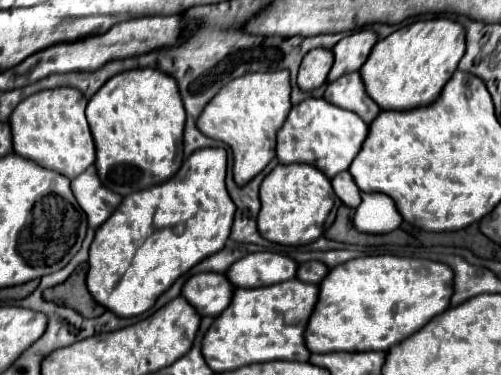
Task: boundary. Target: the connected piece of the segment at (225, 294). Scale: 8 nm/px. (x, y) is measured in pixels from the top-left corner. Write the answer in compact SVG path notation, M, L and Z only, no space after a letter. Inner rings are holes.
M204 272L192 276L184 288L182 296L196 308L200 316L220 316L232 302L234 284L218 272Z

